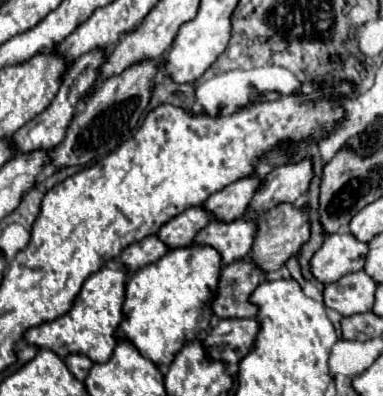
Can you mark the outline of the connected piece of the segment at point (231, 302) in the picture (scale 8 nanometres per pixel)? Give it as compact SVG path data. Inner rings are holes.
M250 260L224 266L222 280L218 280L218 296L212 300L212 312L218 318L254 318L258 308L248 302L248 296L264 280L264 272Z

